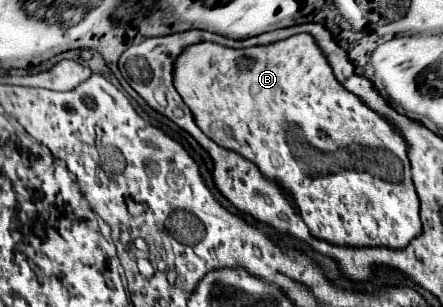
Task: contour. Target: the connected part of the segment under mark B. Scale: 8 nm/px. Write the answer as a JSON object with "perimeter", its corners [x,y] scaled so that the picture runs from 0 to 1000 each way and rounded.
{"perimeter":[[[668,111],[646,124],[646,130],[614,137],[614,143],[600,143],[600,150],[573,150],[573,156],[510,156],[510,150],[497,150],[497,143],[483,143],[483,137],[433,143],[397,195],[393,280],[397,280],[402,306],[411,313],[411,326],[420,332],[420,345],[429,345],[447,417],[470,450],[479,450],[488,469],[497,469],[506,482],[519,482],[519,489],[533,489],[537,502],[551,502],[551,515],[578,528],[578,541],[587,541],[587,554],[596,554],[596,567],[605,567],[609,580],[623,580],[623,593],[641,593],[641,606],[650,606],[650,619],[659,619],[659,638],[668,645],[668,664],[677,671],[677,697],[682,697],[686,723],[695,730],[704,769],[731,775],[740,788],[758,788],[758,795],[772,795],[772,801],[880,801],[880,808],[903,808],[903,801],[921,801],[921,788],[930,775],[939,775],[939,762],[948,762],[948,704],[944,704],[948,658],[944,658],[939,619],[930,606],[926,528],[921,528],[921,508],[916,508],[921,476],[912,476],[912,456],[903,456],[903,436],[894,436],[876,410],[876,397],[867,397],[862,378],[849,378],[849,365],[831,358],[799,306],[786,300],[758,261],[731,169],[722,163],[722,150],[713,150],[713,137],[700,111]]]}

